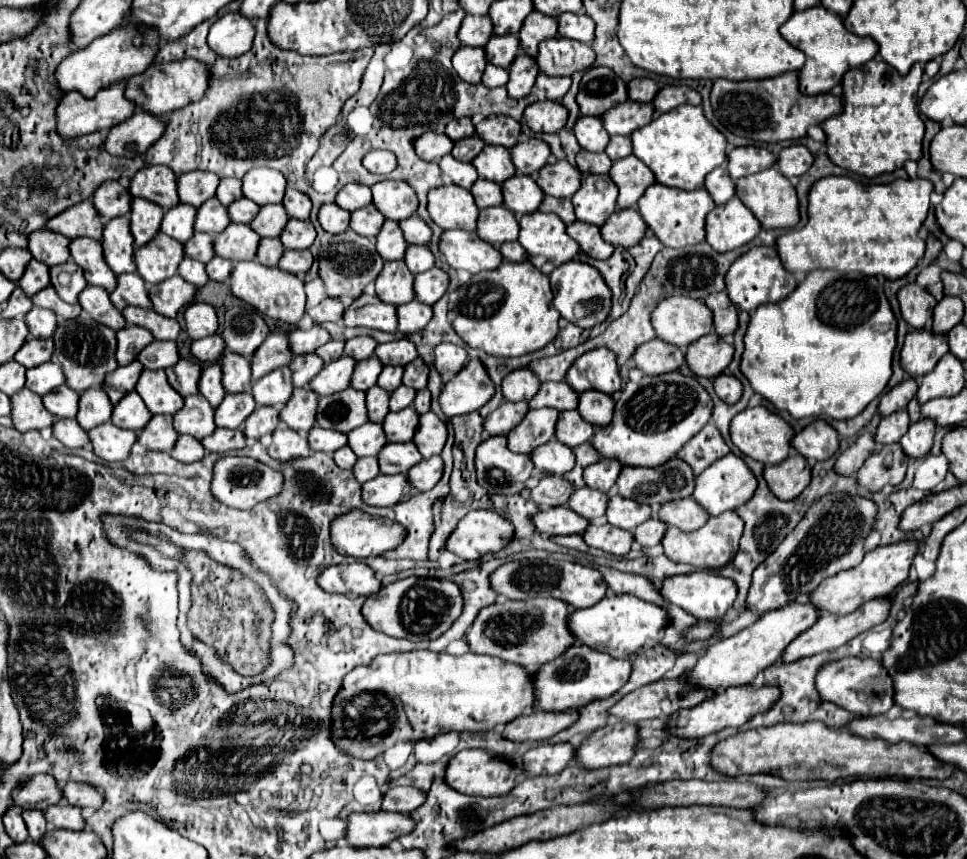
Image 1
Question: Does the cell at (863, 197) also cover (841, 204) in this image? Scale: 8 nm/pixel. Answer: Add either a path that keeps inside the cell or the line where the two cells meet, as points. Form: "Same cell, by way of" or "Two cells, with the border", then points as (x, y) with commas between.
Same cell, by way of (861, 195)

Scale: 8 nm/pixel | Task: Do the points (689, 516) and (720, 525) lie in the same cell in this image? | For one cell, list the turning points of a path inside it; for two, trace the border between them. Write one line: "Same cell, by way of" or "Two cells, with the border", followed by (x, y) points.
Two cells, with the border (668, 527), (672, 526), (675, 528), (679, 528), (679, 530), (683, 532), (692, 532), (693, 530), (702, 528), (707, 523), (707, 520), (710, 517)

